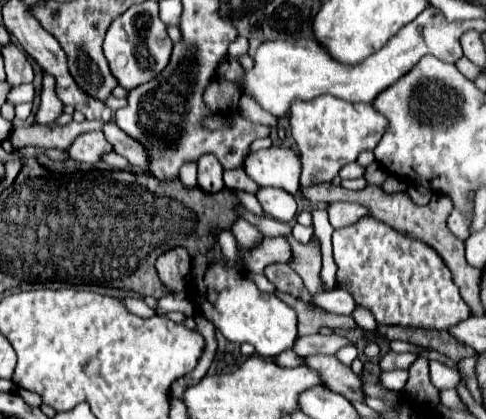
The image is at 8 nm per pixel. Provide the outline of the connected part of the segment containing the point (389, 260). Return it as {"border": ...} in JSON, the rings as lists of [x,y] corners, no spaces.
{"border":[[[364,217],[350,227],[336,229],[332,245],[338,265],[338,287],[350,291],[356,305],[368,307],[378,323],[448,329],[470,315],[466,301],[450,279],[450,269],[426,243],[396,235],[386,223]]]}

